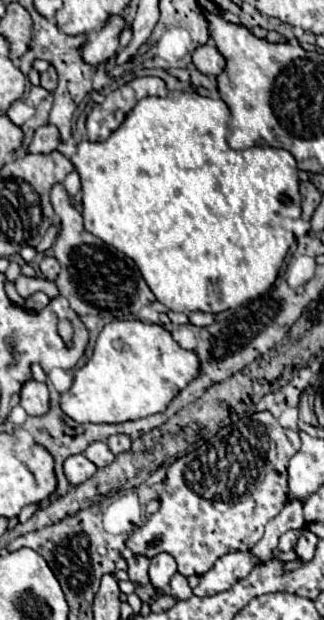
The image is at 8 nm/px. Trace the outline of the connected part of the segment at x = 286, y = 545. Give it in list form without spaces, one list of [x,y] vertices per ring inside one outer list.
[[[293,529],[293,531],[287,531],[281,539],[279,539],[279,549],[277,551],[291,551],[295,549],[297,545],[297,539],[303,535],[303,529]]]

